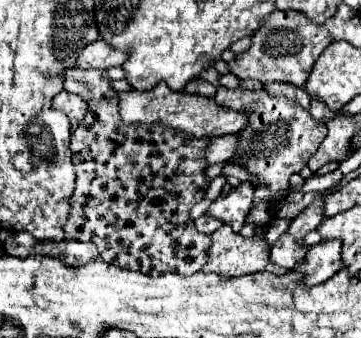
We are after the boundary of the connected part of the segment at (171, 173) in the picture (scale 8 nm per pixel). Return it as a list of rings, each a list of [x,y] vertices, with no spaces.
[[[66,69],[62,73],[64,89],[76,93],[88,103],[88,115],[80,127],[72,133],[72,161],[76,165],[76,189],[72,195],[72,213],[64,225],[66,237],[76,241],[96,243],[100,255],[108,263],[144,271],[148,275],[162,275],[164,271],[176,271],[190,275],[204,265],[204,251],[208,249],[208,235],[194,229],[190,221],[190,209],[204,197],[208,181],[204,179],[204,147],[208,139],[184,139],[180,131],[168,131],[166,127],[128,127],[118,113],[118,93],[110,87],[110,79],[102,69]]]

